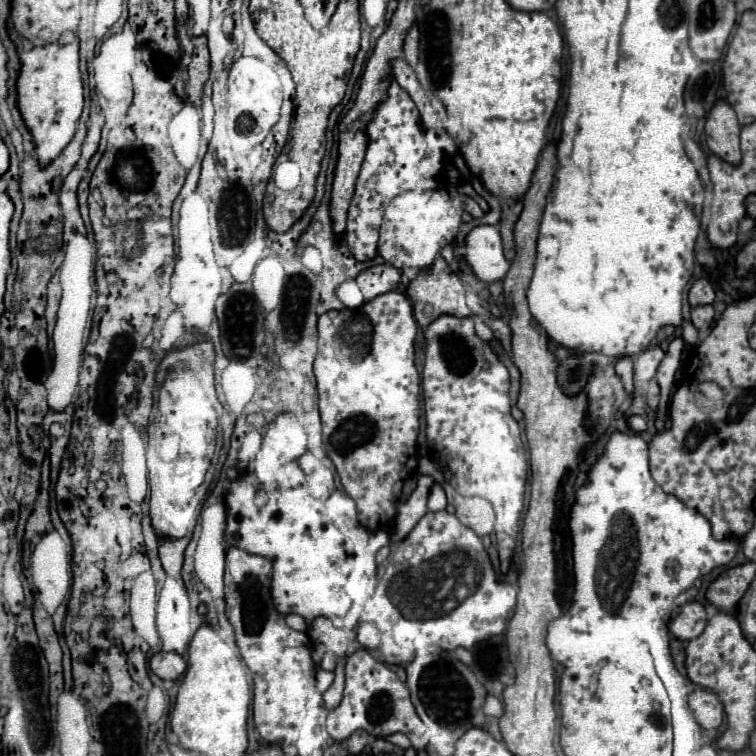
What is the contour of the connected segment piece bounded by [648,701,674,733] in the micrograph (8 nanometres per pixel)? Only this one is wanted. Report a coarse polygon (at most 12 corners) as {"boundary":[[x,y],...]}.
{"boundary":[[670,701],[660,709],[652,709],[652,725],[656,729],[672,729],[674,719],[670,717]]}

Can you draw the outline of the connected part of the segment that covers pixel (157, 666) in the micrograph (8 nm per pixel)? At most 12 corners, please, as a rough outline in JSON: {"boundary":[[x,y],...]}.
{"boundary":[[176,653],[152,655],[150,669],[164,681],[178,681],[186,663]]}

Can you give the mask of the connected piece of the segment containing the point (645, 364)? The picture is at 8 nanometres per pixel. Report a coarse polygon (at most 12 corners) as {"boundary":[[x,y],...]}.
{"boundary":[[642,351],[634,363],[634,381],[648,383],[656,375],[664,351]]}

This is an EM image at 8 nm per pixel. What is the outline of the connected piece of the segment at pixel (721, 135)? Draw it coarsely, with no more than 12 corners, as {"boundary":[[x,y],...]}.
{"boundary":[[726,103],[706,119],[706,143],[740,165],[740,125]]}

